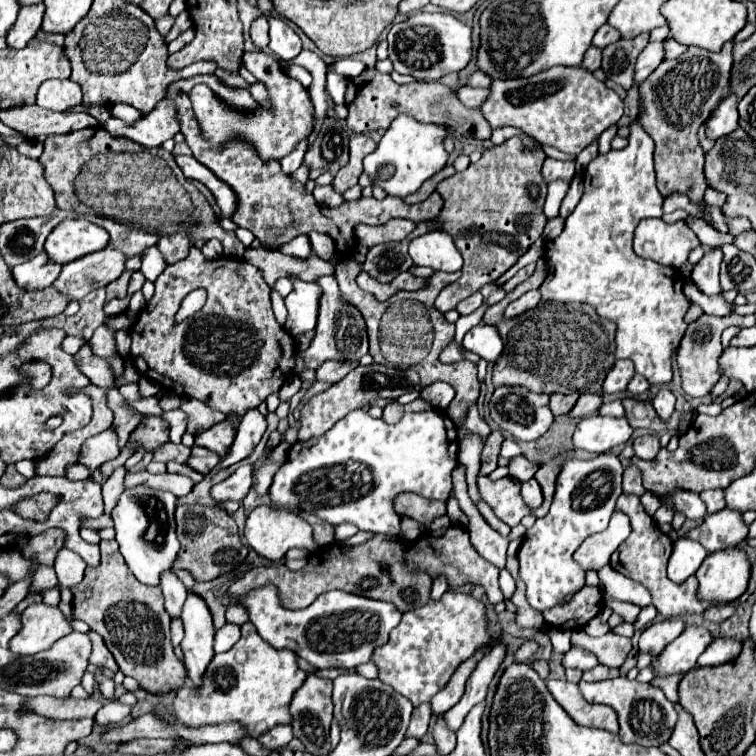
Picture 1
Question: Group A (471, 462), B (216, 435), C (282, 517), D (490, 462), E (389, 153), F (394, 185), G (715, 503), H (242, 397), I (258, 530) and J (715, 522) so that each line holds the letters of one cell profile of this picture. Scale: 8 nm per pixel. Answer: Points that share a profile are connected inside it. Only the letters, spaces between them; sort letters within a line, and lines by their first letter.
A
B
C I
D
E F
G
H
J

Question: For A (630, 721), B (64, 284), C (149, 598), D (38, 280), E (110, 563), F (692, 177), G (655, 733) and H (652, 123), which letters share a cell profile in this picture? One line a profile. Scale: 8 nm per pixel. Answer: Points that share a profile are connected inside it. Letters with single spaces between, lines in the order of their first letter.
A G
B
C E
D
F H

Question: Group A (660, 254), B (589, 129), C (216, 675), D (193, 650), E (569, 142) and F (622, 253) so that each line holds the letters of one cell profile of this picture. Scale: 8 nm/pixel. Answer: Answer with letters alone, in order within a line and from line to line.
A
B E
C
D
F

